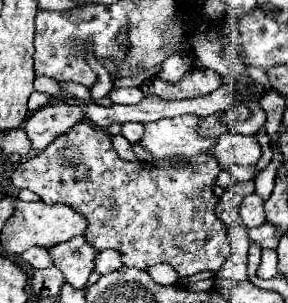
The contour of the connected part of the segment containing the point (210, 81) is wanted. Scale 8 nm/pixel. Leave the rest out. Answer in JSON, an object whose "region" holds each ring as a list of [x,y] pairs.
{"region":[[[192,69],[188,71],[182,81],[178,85],[168,85],[166,81],[154,77],[142,83],[142,91],[146,95],[156,93],[162,95],[164,99],[194,99],[200,95],[210,95],[212,91],[216,91],[220,87],[222,79],[216,71],[212,69]]]}

